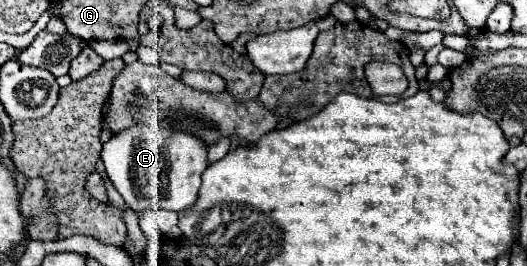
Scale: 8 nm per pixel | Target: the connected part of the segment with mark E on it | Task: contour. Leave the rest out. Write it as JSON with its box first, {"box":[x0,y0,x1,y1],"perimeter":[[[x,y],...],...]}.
{"box":[102,124,208,212],"perimeter":[[[145,124],[126,129],[120,136],[112,136],[102,148],[102,160],[110,182],[136,212],[152,206],[166,210],[184,210],[192,206],[198,198],[200,176],[208,168],[206,148],[194,136],[170,132],[162,126],[152,129]]]}

